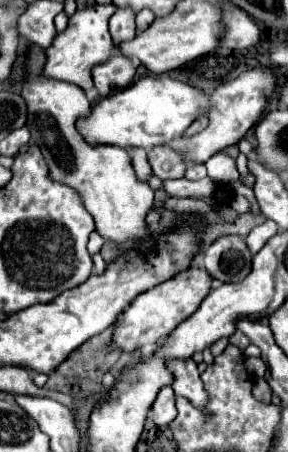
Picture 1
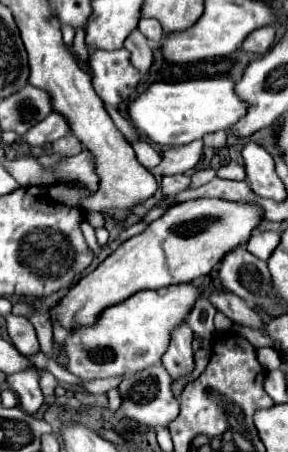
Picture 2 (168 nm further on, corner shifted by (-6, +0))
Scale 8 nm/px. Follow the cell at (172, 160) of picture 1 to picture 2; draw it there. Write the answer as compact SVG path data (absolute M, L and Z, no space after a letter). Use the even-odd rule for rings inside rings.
M195 140L187 146L173 146L163 152L161 164L149 171L155 176L167 176L167 174L183 174L187 170L193 170L201 158L201 148L203 148L201 140Z

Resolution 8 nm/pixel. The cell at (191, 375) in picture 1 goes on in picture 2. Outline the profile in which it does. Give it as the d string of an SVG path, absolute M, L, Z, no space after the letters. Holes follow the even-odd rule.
M181 322L171 332L171 344L169 350L163 354L163 366L171 374L171 378L181 378L193 370L193 350L191 350L193 330L187 326L187 322Z

